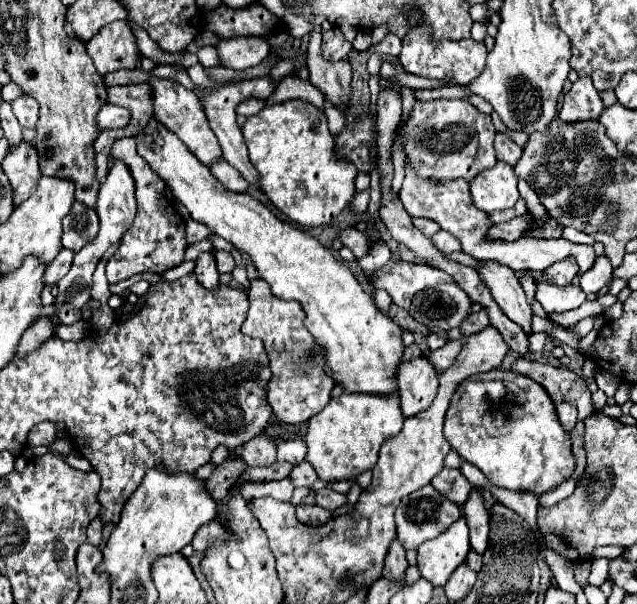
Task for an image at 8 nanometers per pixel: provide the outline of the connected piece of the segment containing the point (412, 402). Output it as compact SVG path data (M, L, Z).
M417 357L399 365L397 373L401 409L405 417L413 417L431 407L437 393L437 373L427 359Z

